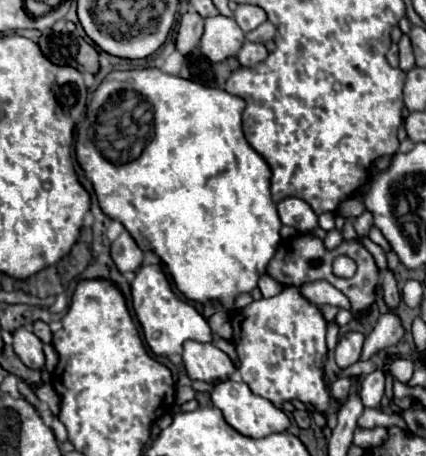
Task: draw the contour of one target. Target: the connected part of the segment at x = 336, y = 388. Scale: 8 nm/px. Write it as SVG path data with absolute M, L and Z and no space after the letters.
M339 378L339 380L335 380L331 386L329 386L329 396L333 396L333 398L337 398L339 402L347 396L347 392L349 392L349 386L351 386L351 378Z

